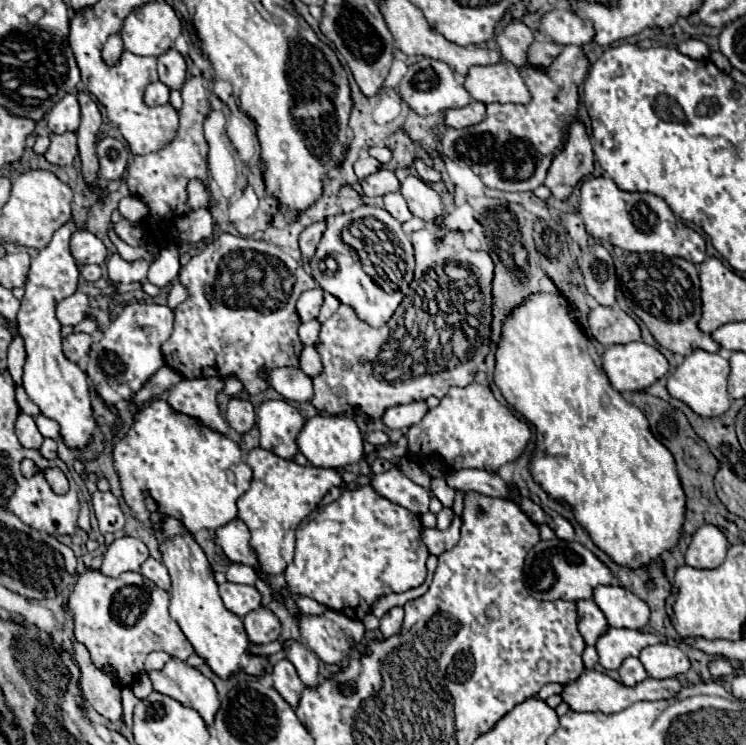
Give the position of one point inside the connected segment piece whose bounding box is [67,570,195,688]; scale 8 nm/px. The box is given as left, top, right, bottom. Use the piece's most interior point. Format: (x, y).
(120, 620)

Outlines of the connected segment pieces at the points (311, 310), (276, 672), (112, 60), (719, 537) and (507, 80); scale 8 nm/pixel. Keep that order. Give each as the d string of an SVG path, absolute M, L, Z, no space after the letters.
M321 288L303 292L299 296L299 300L297 300L297 314L299 314L301 322L309 322L309 320L317 318L321 304L323 304L323 292L321 292Z
M281 660L273 666L271 676L273 676L273 682L275 682L273 688L283 696L283 700L291 708L297 708L301 694L303 694L303 682L299 680L295 666L289 660Z
M113 34L113 36L109 36L109 40L103 46L103 60L109 66L115 66L119 62L119 58L121 58L123 52L125 52L125 46L123 46L121 36L119 34Z
M705 524L693 534L693 540L685 552L685 562L693 568L719 568L725 560L727 546L729 542L725 534L719 528Z
M493 64L493 66L475 66L465 76L467 92L483 102L511 102L511 104L529 104L531 94L519 74L517 68L511 68L507 64Z

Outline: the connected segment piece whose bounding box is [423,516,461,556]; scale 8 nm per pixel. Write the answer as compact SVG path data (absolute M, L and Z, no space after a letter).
M455 516L451 526L447 530L443 530L443 532L437 530L437 528L431 528L431 530L425 528L423 530L423 542L427 544L431 554L439 556L445 550L451 550L459 542L459 528L461 528L461 518Z

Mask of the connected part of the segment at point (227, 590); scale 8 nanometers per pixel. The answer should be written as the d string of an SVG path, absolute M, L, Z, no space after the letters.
M225 582L219 586L221 600L227 610L231 610L237 616L245 616L251 610L261 608L261 594L255 586L243 586L243 584L233 584Z

